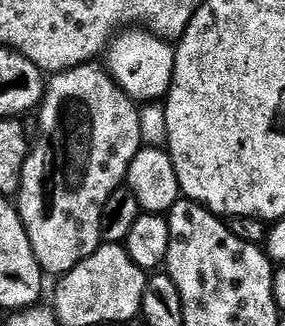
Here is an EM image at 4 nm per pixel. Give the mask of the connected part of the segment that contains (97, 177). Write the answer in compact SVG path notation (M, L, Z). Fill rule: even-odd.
M84 65L82 67L71 67L68 71L61 71L50 76L49 82L45 87L45 94L41 106L38 108L39 115L39 135L43 139L47 139L47 147L51 150L51 167L47 168L45 175L47 184L39 187L36 191L20 190L17 196L17 210L21 221L25 225L25 233L29 237L29 241L33 245L33 253L37 257L37 261L41 265L41 269L48 275L54 277L62 277L70 273L77 264L85 261L85 257L89 257L101 245L101 209L105 209L105 201L109 201L109 193L113 193L118 187L124 186L127 178L127 170L133 161L133 157L137 157L140 147L144 146L141 137L141 121L139 120L140 108L137 106L136 100L130 99L120 87L115 84L114 79L102 66Z

